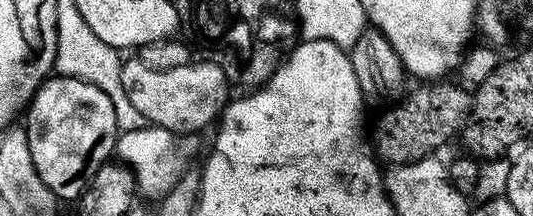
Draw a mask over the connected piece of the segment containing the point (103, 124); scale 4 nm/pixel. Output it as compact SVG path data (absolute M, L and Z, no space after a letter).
M47 77L31 98L24 114L24 125L28 136L28 152L32 152L32 164L36 164L36 172L44 184L59 200L77 199L78 194L86 186L87 180L115 153L118 145L118 121L116 108L112 108L112 100L100 88L88 84L79 78Z

